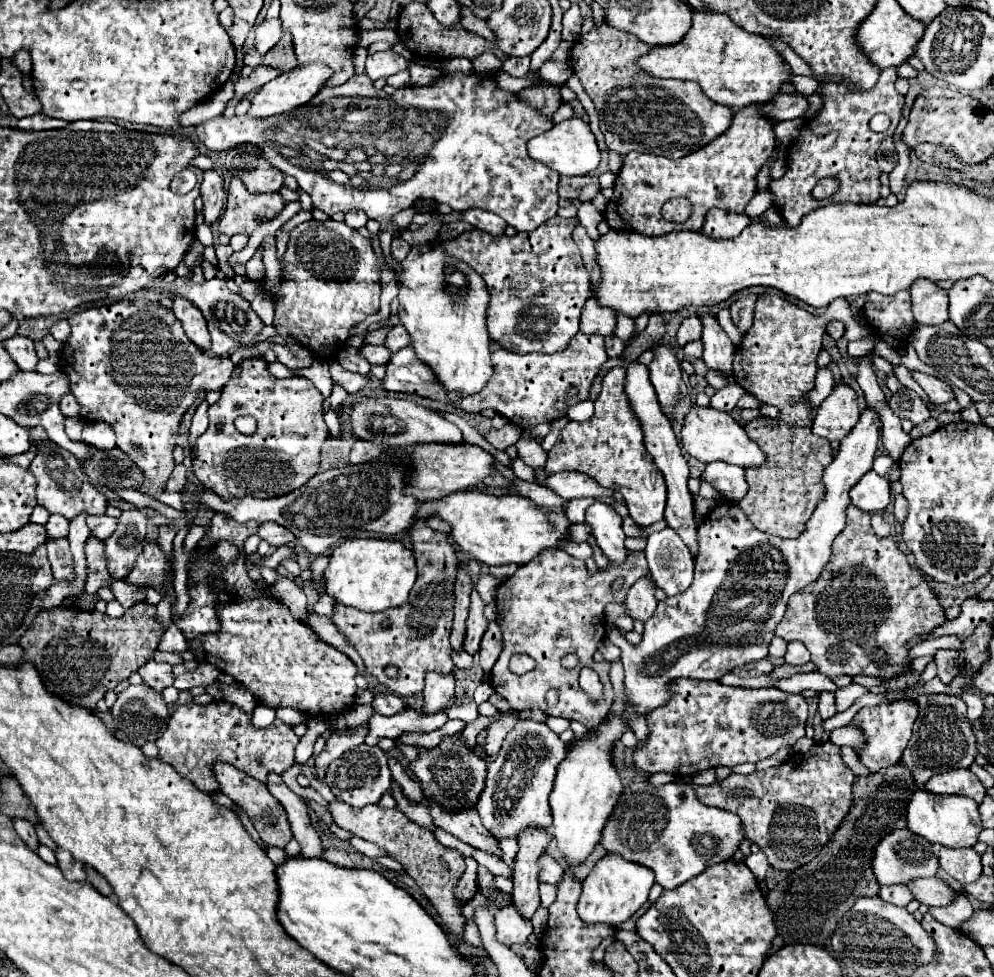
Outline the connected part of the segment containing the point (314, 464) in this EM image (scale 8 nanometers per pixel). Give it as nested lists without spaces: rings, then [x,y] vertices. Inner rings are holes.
[[[246,358],[242,364],[238,364],[222,388],[220,400],[208,408],[208,430],[196,438],[194,444],[194,458],[192,458],[192,470],[200,484],[206,484],[206,488],[218,492],[224,498],[232,496],[282,496],[286,492],[292,492],[300,486],[304,486],[316,472],[318,472],[318,452],[326,438],[326,424],[322,418],[322,394],[316,390],[316,386],[304,378],[276,378],[268,372],[268,364],[264,358]],[[238,416],[252,416],[256,420],[256,432],[246,436],[240,434],[234,426],[234,420]],[[218,422],[224,422],[224,428],[216,428]]]

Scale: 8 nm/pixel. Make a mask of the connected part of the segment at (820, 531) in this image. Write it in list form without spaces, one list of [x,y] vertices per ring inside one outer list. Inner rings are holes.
[[[866,406],[860,412],[858,424],[850,430],[850,434],[840,442],[840,450],[832,464],[824,470],[826,496],[820,500],[812,518],[806,524],[806,530],[796,540],[784,540],[770,536],[766,532],[754,532],[752,522],[742,514],[736,504],[720,504],[710,516],[698,526],[698,554],[694,558],[694,580],[688,590],[658,602],[658,608],[650,620],[644,624],[642,642],[630,644],[614,626],[610,628],[608,640],[614,642],[622,650],[622,664],[626,672],[626,700],[636,704],[638,714],[646,714],[670,698],[666,684],[672,678],[700,678],[700,680],[718,680],[726,672],[746,662],[762,660],[768,656],[768,646],[774,638],[776,624],[782,620],[786,612],[788,598],[818,580],[822,570],[826,568],[832,554],[832,540],[846,528],[846,508],[850,506],[850,488],[864,476],[866,470],[872,470],[874,452],[878,448],[880,438],[880,416],[874,408]],[[678,646],[678,656],[670,656],[670,648]]]

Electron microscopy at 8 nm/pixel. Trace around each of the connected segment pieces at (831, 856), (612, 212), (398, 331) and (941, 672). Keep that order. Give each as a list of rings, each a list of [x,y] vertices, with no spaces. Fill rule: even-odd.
[[[902,764],[882,768],[866,778],[854,780],[854,804],[840,828],[834,832],[832,840],[810,864],[790,872],[766,896],[770,910],[776,914],[774,920],[778,936],[786,946],[824,946],[836,930],[840,918],[850,912],[858,898],[878,896],[880,886],[874,872],[870,872],[870,850],[882,836],[886,836],[886,832],[906,826],[906,800],[914,788],[916,784]]]
[[[748,104],[746,108],[740,108],[734,114],[730,132],[726,132],[726,136],[720,136],[718,140],[714,140],[714,144],[706,144],[706,148],[702,148],[702,152],[694,152],[682,160],[670,160],[664,156],[652,156],[652,154],[640,154],[640,152],[630,152],[624,158],[624,166],[616,176],[616,184],[614,184],[614,198],[608,202],[606,206],[606,220],[614,230],[632,230],[632,232],[640,232],[644,236],[664,236],[670,232],[684,232],[684,230],[700,230],[702,222],[704,222],[704,214],[714,206],[714,208],[722,208],[726,212],[736,212],[742,214],[746,204],[750,202],[750,198],[756,194],[756,174],[758,170],[772,158],[772,152],[776,148],[776,134],[774,134],[774,120],[762,116],[762,106],[764,104]],[[676,196],[684,196],[692,202],[694,212],[692,216],[684,222],[684,224],[672,224],[666,222],[660,214],[660,208],[666,200],[676,198]]]
[[[402,324],[392,326],[390,332],[388,332],[388,336],[386,336],[384,346],[394,354],[394,352],[398,352],[400,348],[404,348],[404,346],[408,346],[408,344],[410,344],[410,340],[408,340],[406,328],[402,328]]]
[[[940,649],[934,655],[937,676],[944,684],[949,684],[952,681],[952,673],[960,673],[958,656],[958,651],[950,649]]]

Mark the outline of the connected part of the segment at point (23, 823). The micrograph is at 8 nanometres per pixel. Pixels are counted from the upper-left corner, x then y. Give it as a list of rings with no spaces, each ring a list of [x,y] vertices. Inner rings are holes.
[[[14,818],[12,822],[14,822],[14,830],[26,842],[26,846],[30,850],[36,850],[38,848],[38,838],[36,838],[36,832],[34,832],[34,824],[30,820],[24,820],[24,818]]]

